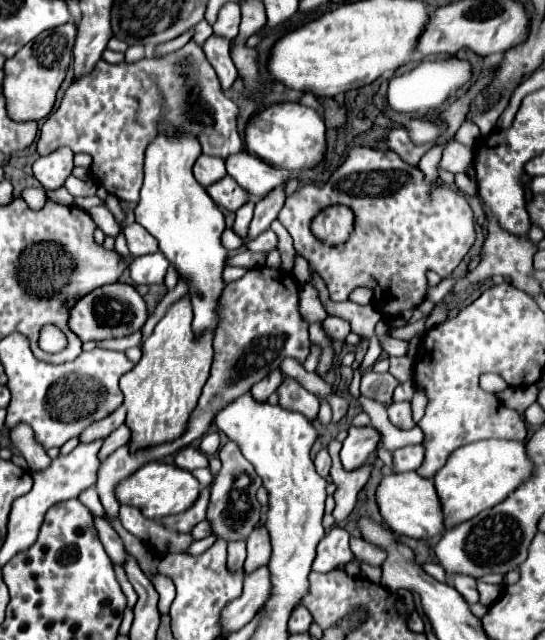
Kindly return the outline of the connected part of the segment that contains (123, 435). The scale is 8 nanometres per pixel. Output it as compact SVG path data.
M127 425L117 427L117 429L115 429L107 439L105 439L105 443L103 443L101 451L99 451L99 459L101 459L101 461L105 461L105 459L115 451L115 449L119 449L121 445L125 445L129 439L131 439L129 427L127 427Z

